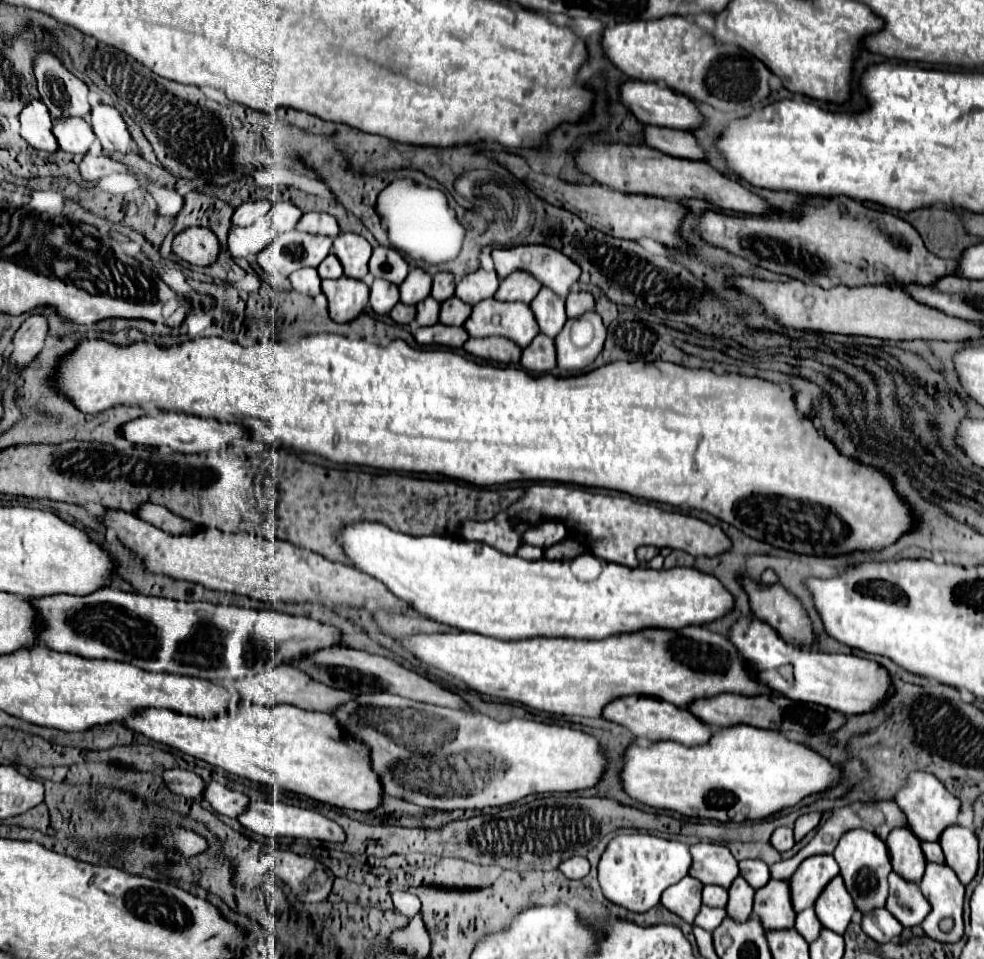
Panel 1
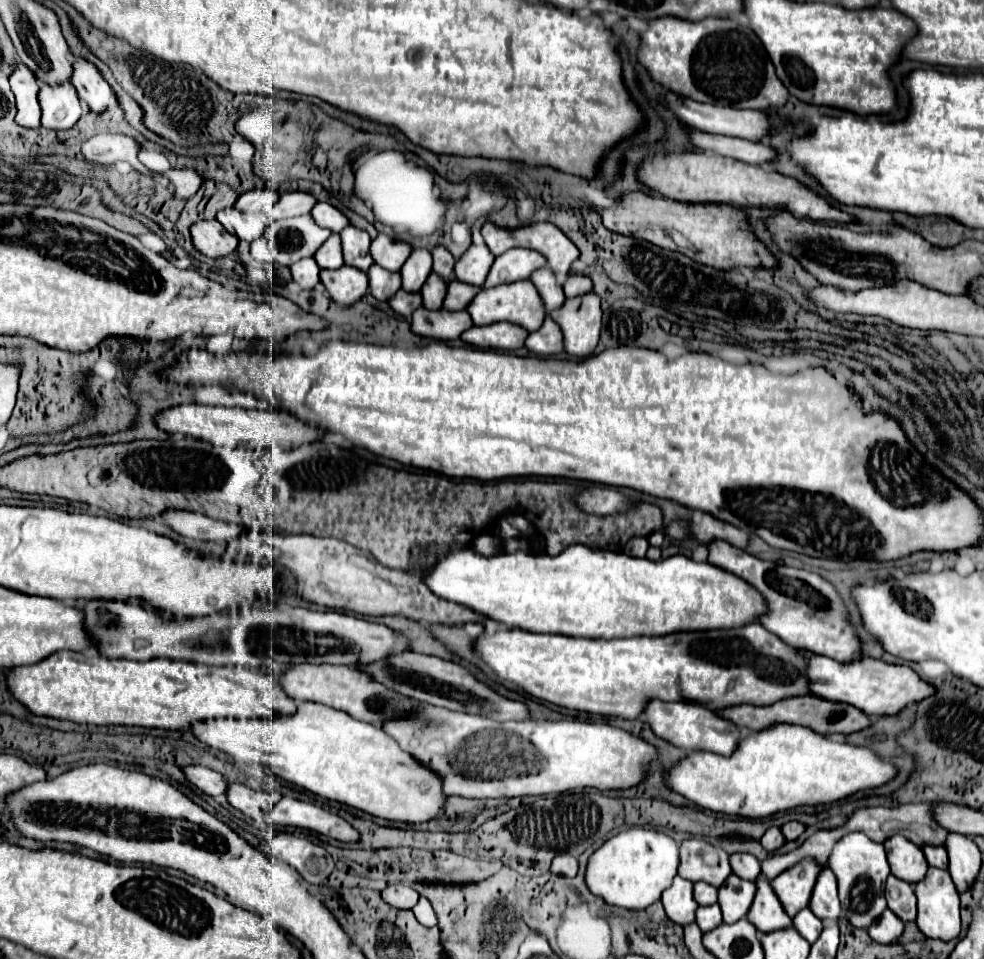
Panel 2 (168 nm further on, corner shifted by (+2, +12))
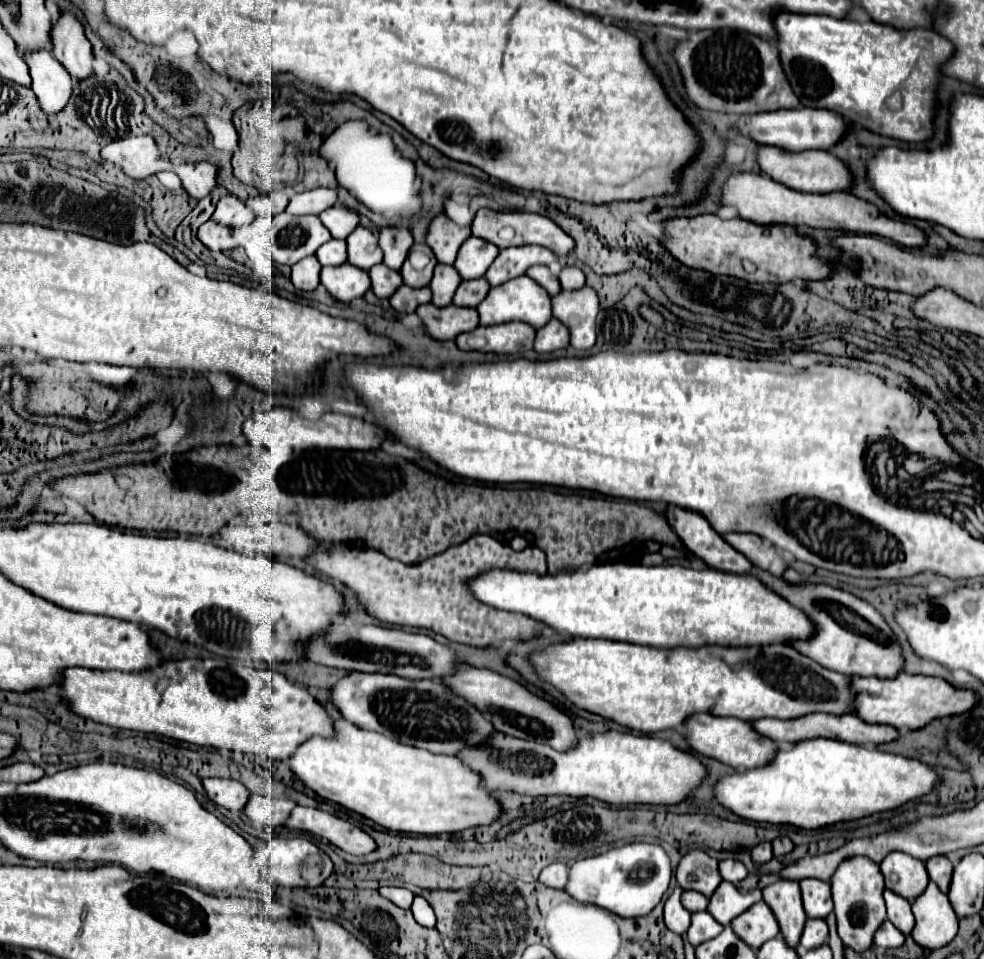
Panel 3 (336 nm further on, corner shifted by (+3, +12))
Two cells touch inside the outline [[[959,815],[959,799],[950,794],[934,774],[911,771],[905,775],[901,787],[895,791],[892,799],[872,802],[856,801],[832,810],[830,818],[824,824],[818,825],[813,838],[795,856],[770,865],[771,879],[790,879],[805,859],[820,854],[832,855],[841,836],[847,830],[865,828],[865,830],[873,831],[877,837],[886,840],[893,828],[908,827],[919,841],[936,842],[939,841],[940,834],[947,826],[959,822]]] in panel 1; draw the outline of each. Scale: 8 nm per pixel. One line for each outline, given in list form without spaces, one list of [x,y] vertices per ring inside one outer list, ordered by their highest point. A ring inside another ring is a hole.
[[[911,771],[905,775],[901,787],[895,791],[894,802],[905,814],[907,827],[919,841],[939,841],[947,826],[957,824],[960,815],[960,801],[941,784],[934,774],[925,771]]]
[[[893,798],[872,802],[856,801],[846,803],[846,806],[841,806],[841,808],[835,808],[835,810],[832,810],[830,818],[824,824],[818,825],[817,832],[815,832],[813,838],[811,838],[808,844],[803,846],[795,856],[770,865],[769,870],[771,879],[790,879],[805,859],[820,854],[832,855],[835,851],[835,847],[837,847],[837,844],[841,839],[841,836],[844,832],[847,832],[847,830],[865,828],[865,830],[873,831],[877,834],[877,837],[886,840],[889,832],[896,827],[907,827],[907,822],[905,814],[903,814],[903,811],[897,806],[897,803],[894,802]]]

